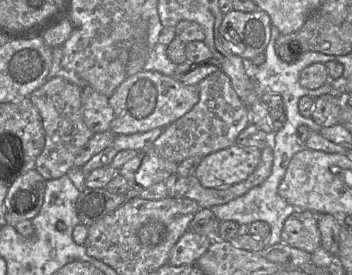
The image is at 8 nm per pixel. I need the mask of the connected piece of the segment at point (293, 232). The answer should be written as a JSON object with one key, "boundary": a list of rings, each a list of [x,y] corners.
{"boundary":[[[295,209],[284,222],[281,240],[289,246],[312,254],[321,246],[317,214]]]}

